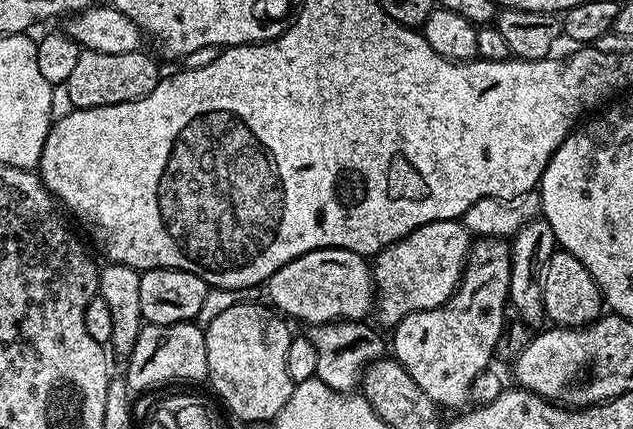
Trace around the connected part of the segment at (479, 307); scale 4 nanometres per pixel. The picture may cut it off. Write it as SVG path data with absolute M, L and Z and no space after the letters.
M481 237L473 240L468 250L468 264L464 267L464 275L460 278L460 284L457 285L450 300L436 309L406 315L406 319L399 321L391 330L390 349L395 360L400 362L400 366L410 375L410 379L414 379L414 383L418 383L418 387L422 387L422 391L430 395L436 406L445 410L446 408L456 409L452 411L463 410L469 404L474 379L483 369L493 364L498 335L502 335L506 324L504 308L507 310L510 305L508 292L511 262L512 246L507 240L499 237Z

